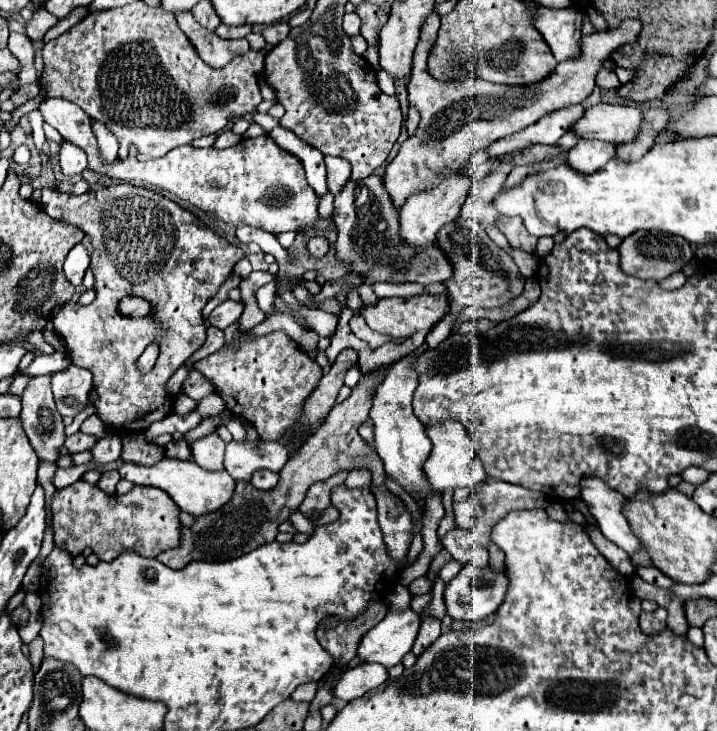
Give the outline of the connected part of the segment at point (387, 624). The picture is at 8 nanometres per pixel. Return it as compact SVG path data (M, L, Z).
M397 584L385 598L389 602L389 612L387 616L377 624L373 626L365 636L363 640L359 642L359 648L357 648L357 656L363 660L363 662L379 662L383 664L385 668L391 668L395 664L399 664L403 660L403 656L411 650L413 642L415 642L415 636L417 636L417 630L419 630L419 614L415 614L409 606L411 602L411 594L405 586Z

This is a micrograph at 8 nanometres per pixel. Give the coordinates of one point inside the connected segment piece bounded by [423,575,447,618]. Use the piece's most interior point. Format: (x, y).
(437, 607)

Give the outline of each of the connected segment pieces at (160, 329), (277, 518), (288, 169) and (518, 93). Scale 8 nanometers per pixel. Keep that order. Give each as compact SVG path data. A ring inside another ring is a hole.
M131 184L89 190L81 196L69 196L57 190L43 188L41 206L51 218L71 224L75 228L79 226L87 236L91 236L93 244L91 270L95 272L97 298L89 306L65 304L61 308L55 308L51 312L55 332L63 336L71 362L75 366L87 368L93 374L93 388L97 392L95 408L103 424L123 432L145 432L155 420L163 420L171 414L173 398L169 396L165 384L175 374L175 370L203 346L207 328L201 318L201 310L219 292L221 284L231 276L235 262L243 258L245 252L241 246L231 244L215 232L207 230L189 210L181 208L179 204L167 200L157 192ZM125 296L145 298L151 304L151 314L143 318L123 316L117 304ZM153 342L159 346L159 358L151 372L141 374L135 368L135 360Z
M389 366L377 368L375 372L363 374L357 388L351 390L351 396L335 404L333 410L327 414L323 424L305 440L301 448L297 448L287 464L281 468L281 478L279 484L273 490L257 490L249 482L237 482L235 496L231 498L229 504L225 504L221 510L195 518L195 524L189 528L181 530L181 544L175 550L167 550L159 554L159 562L165 566L179 570L185 568L191 560L207 560L207 562L225 562L237 556L243 556L267 542L273 542L277 536L277 528L281 522L289 520L291 512L299 508L303 502L307 490L311 484L319 480L327 480L339 470L353 470L353 468L367 468L373 474L373 484L383 486L385 484L385 470L383 462L379 460L377 452L357 434L357 428L367 420L371 402L373 402L373 390L377 384L383 382L383 376L387 376Z
M45 98L37 108L43 118L59 130L59 134L79 144L89 158L89 168L123 182L151 184L175 194L181 200L191 202L197 208L213 212L219 220L233 226L255 226L273 236L283 232L297 232L299 228L327 228L327 220L317 216L317 198L305 180L303 164L297 156L281 150L269 136L259 136L253 140L241 140L239 144L219 150L219 148L195 148L191 144L173 148L167 156L157 160L139 162L135 156L127 160L115 160L115 164L105 166L97 154L97 140L91 130L91 118L75 104L61 98Z
M433 10L421 28L421 40L415 48L411 82L407 86L409 102L421 114L419 128L413 138L407 138L401 144L399 154L387 166L387 172L385 172L385 188L391 194L397 208L401 208L403 202L413 192L435 184L437 174L443 168L455 170L473 152L487 148L499 138L519 132L521 128L529 124L535 124L549 112L583 102L595 88L595 74L601 68L601 60L609 58L611 52L617 50L621 44L629 44L637 40L641 30L641 24L637 20L625 20L615 30L603 30L603 32L595 32L591 36L581 38L581 58L577 62L567 60L557 64L555 72L539 84L503 86L503 84L491 84L477 76L461 84L453 84L453 82L443 84L435 80L427 70L427 56L429 56L427 52L431 50L431 44L437 38L439 18L441 16Z

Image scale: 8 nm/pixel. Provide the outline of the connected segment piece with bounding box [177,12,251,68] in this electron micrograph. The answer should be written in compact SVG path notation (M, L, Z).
M191 12L181 14L177 22L189 42L195 46L197 54L205 60L205 64L211 64L211 68L223 68L235 56L247 54L251 50L247 40L223 40L215 32L209 32L191 16Z

